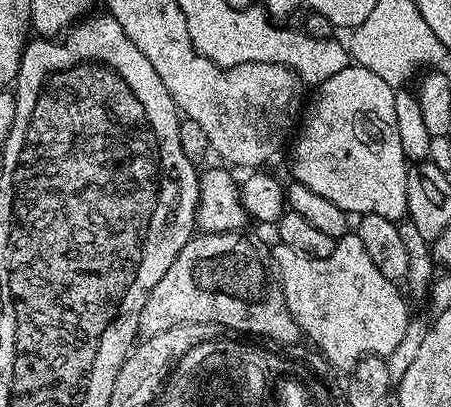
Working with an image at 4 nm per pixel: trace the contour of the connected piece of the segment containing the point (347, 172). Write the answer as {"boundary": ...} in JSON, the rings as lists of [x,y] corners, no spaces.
{"boundary":[[[351,62],[345,70],[318,85],[314,92],[315,97],[312,100],[310,97],[293,136],[295,149],[291,152],[291,172],[295,176],[292,177],[309,186],[314,193],[321,194],[321,198],[329,198],[333,206],[341,206],[343,212],[364,216],[381,214],[381,218],[402,221],[407,214],[409,159],[401,146],[401,134],[397,134],[396,89],[389,82],[377,78],[373,70],[365,70]]]}

